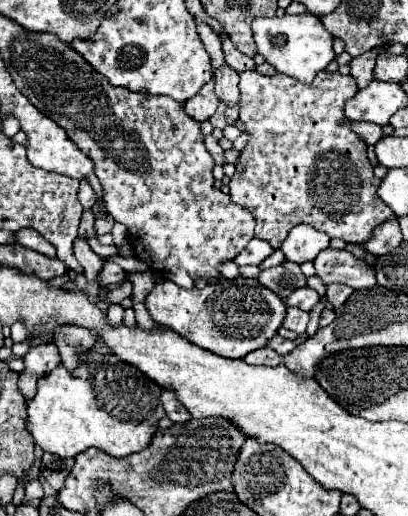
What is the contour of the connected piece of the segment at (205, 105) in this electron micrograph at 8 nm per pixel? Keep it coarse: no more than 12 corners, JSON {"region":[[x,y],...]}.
{"region":[[214,75],[184,111],[198,121],[210,119],[218,107]]}

